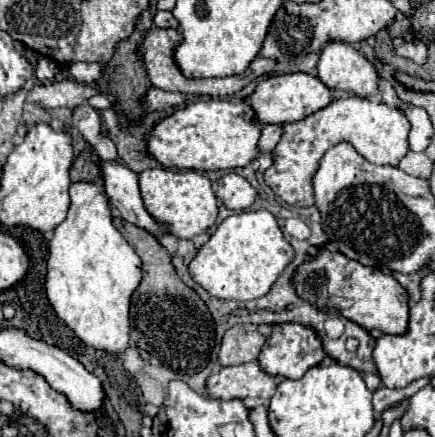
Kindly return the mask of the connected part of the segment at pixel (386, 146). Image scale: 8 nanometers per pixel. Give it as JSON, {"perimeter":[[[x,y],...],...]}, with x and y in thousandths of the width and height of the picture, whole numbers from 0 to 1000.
{"perimeter":[[[830,222],[770,227],[747,249],[651,286],[651,314],[632,336],[632,373],[609,391],[609,419],[628,442],[669,474],[715,474],[720,455],[720,400],[733,387],[738,359],[779,323],[802,323],[825,355],[862,378],[903,378],[940,350],[940,295],[945,281],[926,254],[885,236],[862,236]]]}

